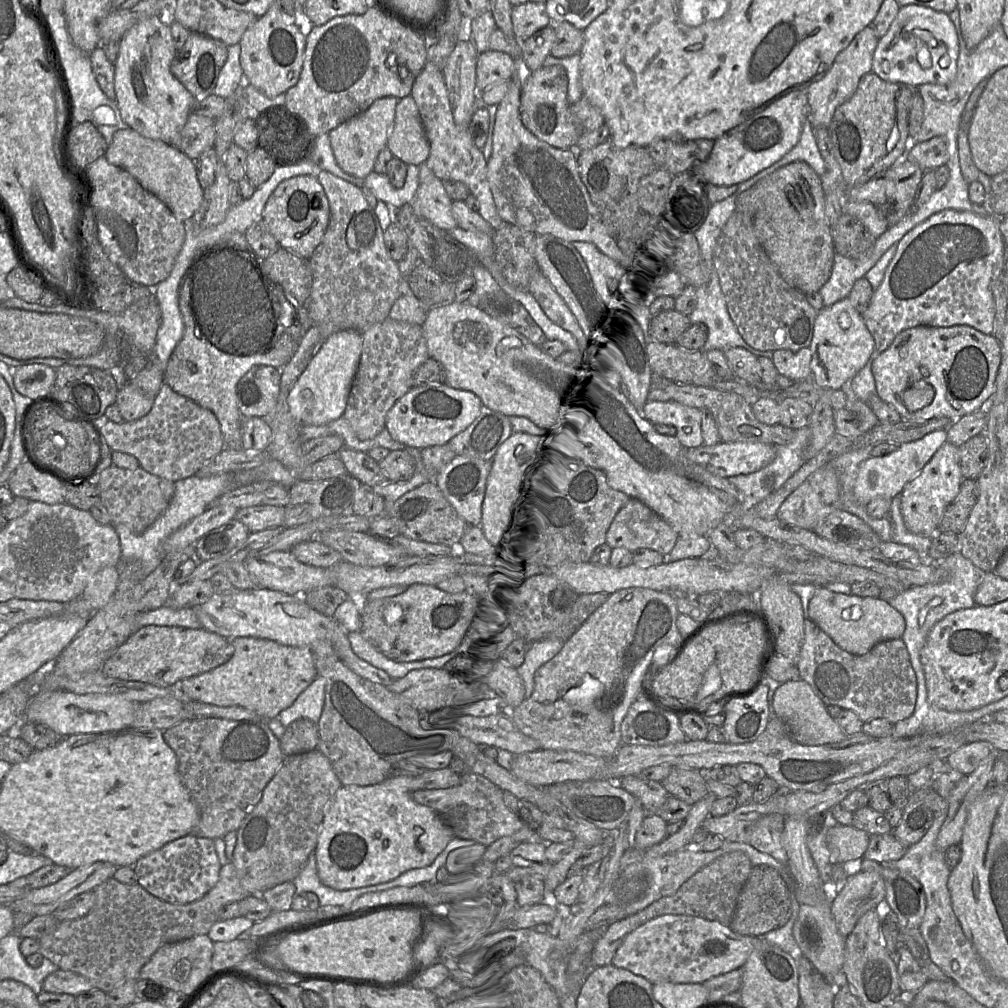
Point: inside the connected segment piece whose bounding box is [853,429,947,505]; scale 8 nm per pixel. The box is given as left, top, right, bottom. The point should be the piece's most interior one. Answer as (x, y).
(886, 476)

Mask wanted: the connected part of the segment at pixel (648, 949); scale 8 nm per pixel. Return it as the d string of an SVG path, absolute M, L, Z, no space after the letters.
M688 915L653 918L629 933L616 950L612 965L656 982L703 983L742 967L763 937L735 933L717 921Z

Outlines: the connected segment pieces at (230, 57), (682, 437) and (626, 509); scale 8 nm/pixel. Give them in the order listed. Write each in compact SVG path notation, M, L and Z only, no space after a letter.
M239 44L228 46L227 60L223 65L213 94L222 98L233 95L235 90L243 84L245 76L240 65L241 47Z
M647 400L640 413L654 426L663 425L674 427L676 430L675 436L684 448L697 448L703 445L700 409L689 407L672 400L666 402Z
M630 498L618 511L606 533L606 543L613 549L623 547L632 553L639 548L649 548L668 555L673 549L679 535L660 516L643 502Z

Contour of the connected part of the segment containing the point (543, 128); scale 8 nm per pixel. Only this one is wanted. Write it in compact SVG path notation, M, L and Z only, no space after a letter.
M560 65L542 66L533 72L526 72L521 86L519 112L523 125L539 140L558 149L575 149L584 133L571 113L567 93L568 78Z

